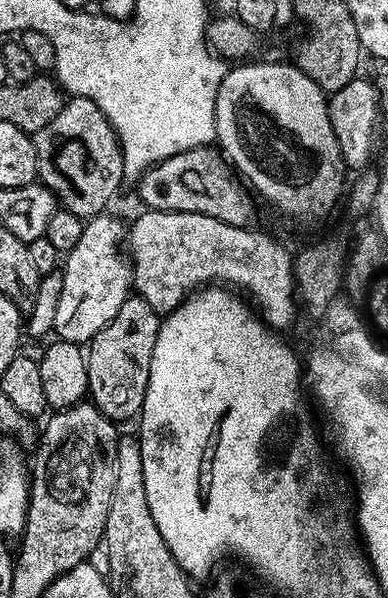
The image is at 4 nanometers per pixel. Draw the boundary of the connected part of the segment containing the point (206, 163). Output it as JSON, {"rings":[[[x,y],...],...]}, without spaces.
{"rings":[[[214,145],[198,146],[161,160],[137,179],[137,186],[139,198],[144,202],[142,205],[149,210],[201,212],[205,216],[213,216],[213,220],[234,226],[250,227],[254,223],[251,221],[255,218],[256,199],[252,191]]]}

